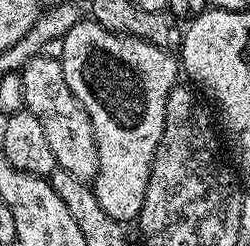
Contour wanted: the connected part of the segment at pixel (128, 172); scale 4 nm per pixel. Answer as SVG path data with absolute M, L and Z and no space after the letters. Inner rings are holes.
M90 20L75 23L62 40L65 84L69 84L73 96L93 120L99 157L99 171L93 180L97 204L113 220L134 223L145 204L153 156L165 128L165 104L169 92L180 81L181 63L172 51L109 32Z

